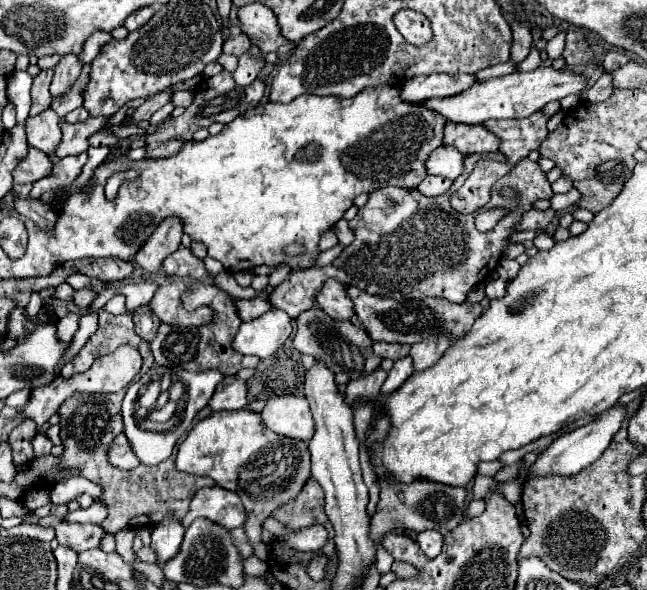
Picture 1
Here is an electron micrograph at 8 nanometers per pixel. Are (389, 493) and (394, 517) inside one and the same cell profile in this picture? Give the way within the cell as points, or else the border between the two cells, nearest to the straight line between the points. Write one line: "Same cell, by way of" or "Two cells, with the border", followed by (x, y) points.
Same cell, by way of (390, 505)

